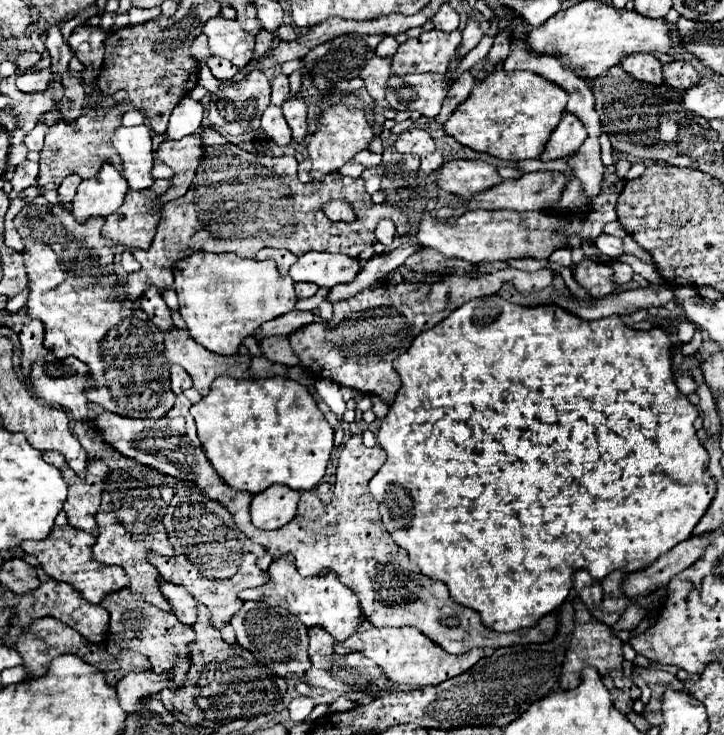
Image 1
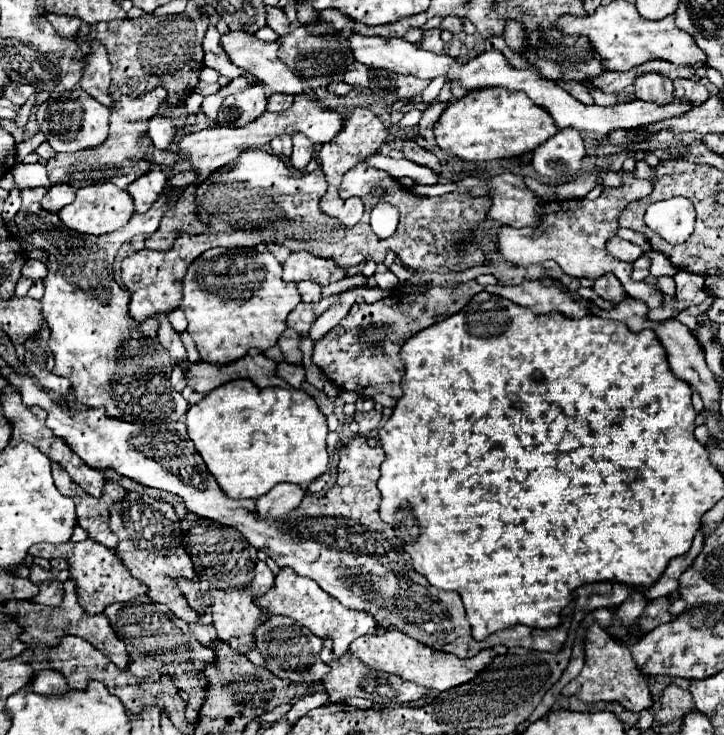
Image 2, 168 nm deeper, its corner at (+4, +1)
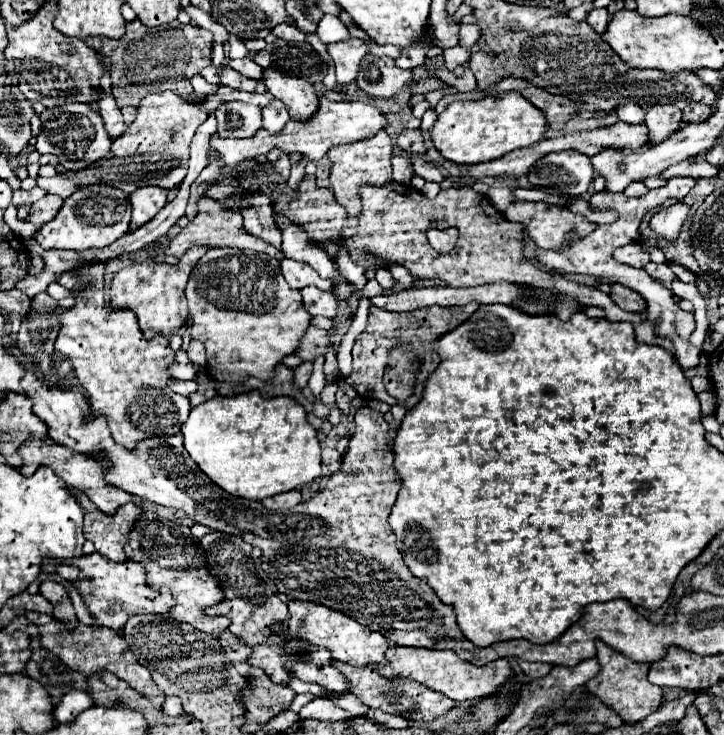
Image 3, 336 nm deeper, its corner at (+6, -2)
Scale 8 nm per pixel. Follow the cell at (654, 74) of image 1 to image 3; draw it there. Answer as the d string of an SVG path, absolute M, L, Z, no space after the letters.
M657 105L657 109L647 109L645 113L645 125L649 127L649 145L663 143L679 129L681 111L675 105Z

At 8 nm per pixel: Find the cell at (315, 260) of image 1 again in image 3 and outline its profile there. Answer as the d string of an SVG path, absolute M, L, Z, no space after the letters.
M283 259L281 261L281 273L283 273L283 277L291 289L303 289L307 285L315 285L323 291L329 291L329 281L321 279L319 273L305 263L299 263L293 259Z

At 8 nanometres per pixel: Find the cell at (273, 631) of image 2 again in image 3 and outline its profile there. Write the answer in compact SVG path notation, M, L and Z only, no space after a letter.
M311 647L311 651L303 653L299 657L299 663L293 663L291 667L295 677L301 681L319 683L321 687L335 693L347 693L351 689L345 675L331 665L331 653L327 649Z

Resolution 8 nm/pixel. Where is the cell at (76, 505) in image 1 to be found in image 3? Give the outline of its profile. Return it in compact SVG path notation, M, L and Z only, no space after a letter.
M73 491L73 493L77 495L79 505L85 513L85 523L83 523L85 539L89 539L95 545L95 551L105 555L107 559L117 563L127 561L125 545L129 543L131 529L141 517L141 509L133 503L127 503L125 507L119 509L117 515L109 517L101 513L83 491Z

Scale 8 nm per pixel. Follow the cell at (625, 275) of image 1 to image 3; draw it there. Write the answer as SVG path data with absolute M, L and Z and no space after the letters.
M649 263L647 267L645 267L645 271L653 277L653 279L657 279L657 281L661 281L661 283L671 283L671 281L675 281L677 279L677 275L669 269L669 265L657 265L657 263Z

